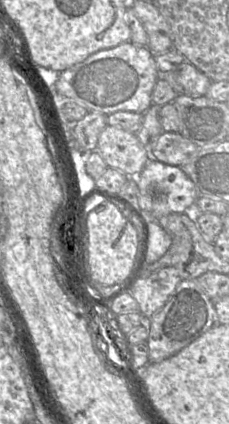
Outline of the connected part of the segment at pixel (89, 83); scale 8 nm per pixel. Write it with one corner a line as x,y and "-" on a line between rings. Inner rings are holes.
130,41
91,54
84,61
60,72
54,82
56,92
84,107
105,115
117,111
143,114
151,105
151,94
159,78
154,54
146,46

